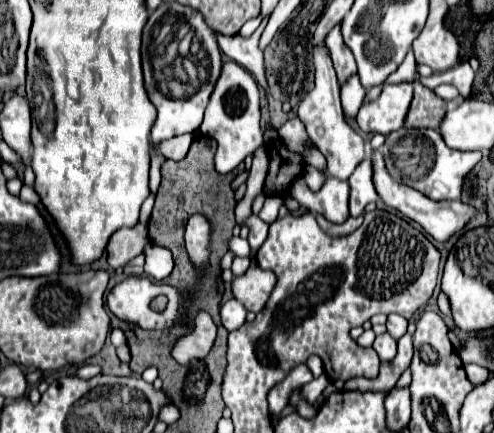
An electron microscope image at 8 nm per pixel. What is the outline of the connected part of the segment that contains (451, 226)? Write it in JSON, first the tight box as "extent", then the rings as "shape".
{"extent":[373,152,477,242],"shape":[[[379,152],[373,154],[373,180],[375,180],[375,186],[377,186],[377,192],[381,196],[381,200],[391,206],[391,208],[397,208],[401,214],[405,214],[407,218],[415,220],[417,224],[423,226],[423,230],[427,234],[431,234],[435,240],[439,242],[447,242],[453,234],[461,234],[463,228],[477,216],[477,210],[475,206],[467,204],[467,202],[461,202],[461,200],[443,200],[443,202],[435,202],[427,196],[423,196],[421,192],[405,186],[405,184],[399,184],[395,182],[387,170],[385,170],[385,164],[383,164],[383,156]]]}

